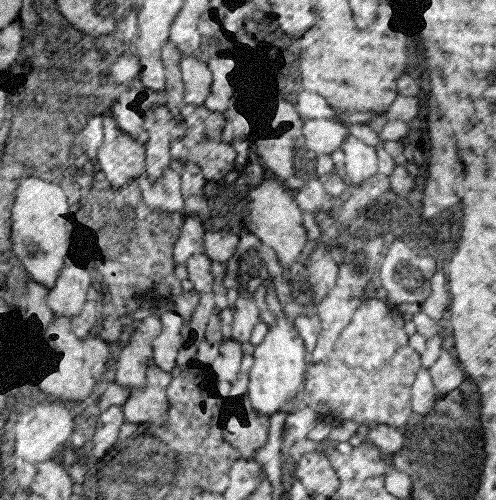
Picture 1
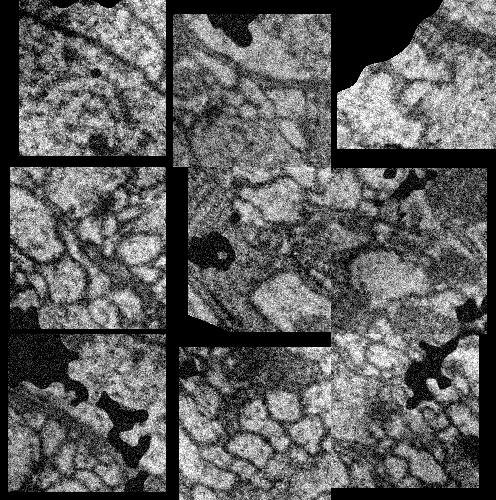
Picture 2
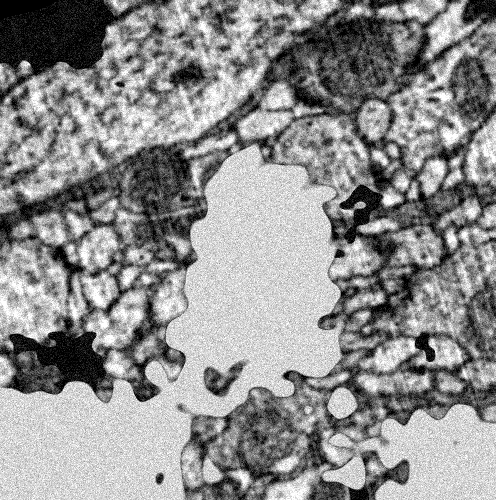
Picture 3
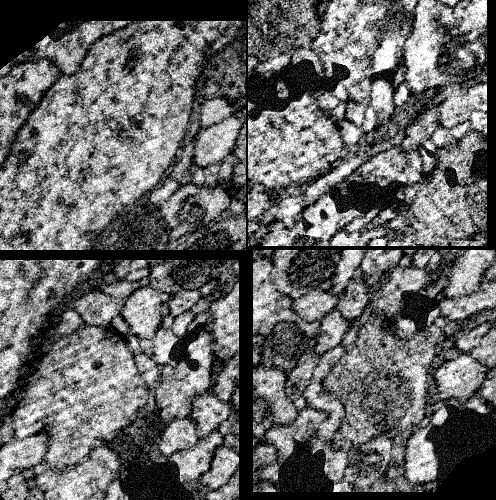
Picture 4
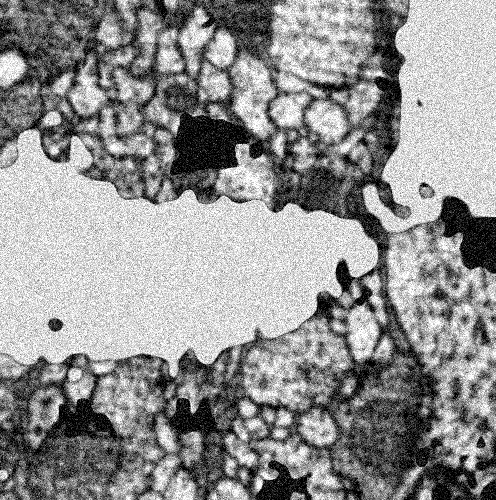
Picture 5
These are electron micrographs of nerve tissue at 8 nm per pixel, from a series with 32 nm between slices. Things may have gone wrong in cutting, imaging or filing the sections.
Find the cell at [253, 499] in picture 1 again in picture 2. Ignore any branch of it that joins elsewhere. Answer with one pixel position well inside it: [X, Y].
[129, 303]

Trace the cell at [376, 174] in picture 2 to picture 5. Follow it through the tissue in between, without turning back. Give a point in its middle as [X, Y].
[329, 120]

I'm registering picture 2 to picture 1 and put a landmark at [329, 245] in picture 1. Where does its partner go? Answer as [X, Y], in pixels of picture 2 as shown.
[440, 245]

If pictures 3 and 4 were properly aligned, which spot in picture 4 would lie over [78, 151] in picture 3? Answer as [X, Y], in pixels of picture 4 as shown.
[55, 240]

